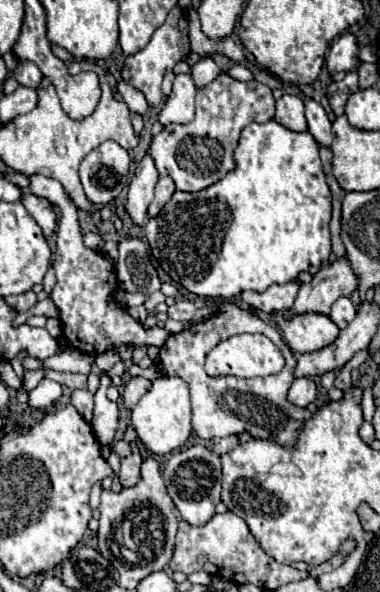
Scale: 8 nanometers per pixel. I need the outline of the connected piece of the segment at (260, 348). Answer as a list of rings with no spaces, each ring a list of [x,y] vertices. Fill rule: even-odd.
[[[240,333],[220,341],[206,357],[206,373],[210,375],[236,375],[236,377],[258,377],[278,373],[284,367],[284,357],[278,347],[264,335]]]

